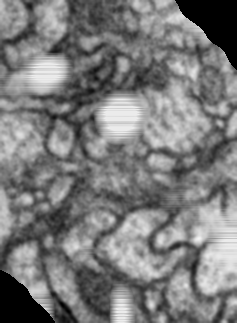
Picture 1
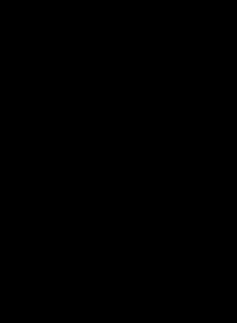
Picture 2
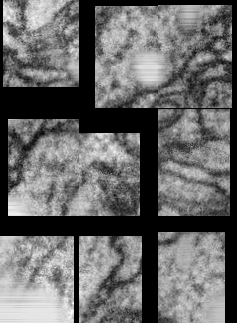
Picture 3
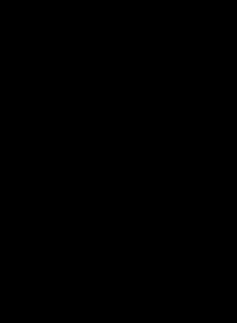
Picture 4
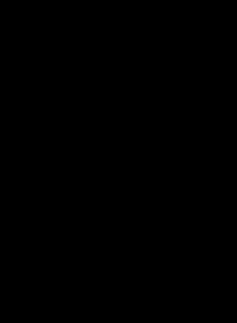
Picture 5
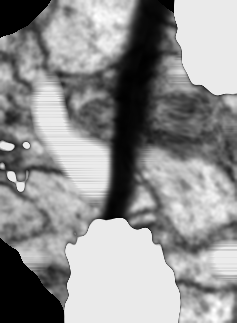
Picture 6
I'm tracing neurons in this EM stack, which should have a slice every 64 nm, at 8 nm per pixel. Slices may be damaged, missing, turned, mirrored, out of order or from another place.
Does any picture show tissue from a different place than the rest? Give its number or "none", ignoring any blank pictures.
3

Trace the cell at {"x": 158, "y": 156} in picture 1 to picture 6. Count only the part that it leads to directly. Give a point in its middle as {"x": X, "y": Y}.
{"x": 138, "y": 200}

